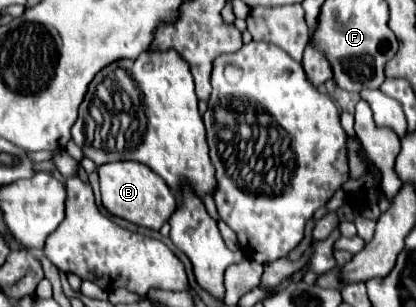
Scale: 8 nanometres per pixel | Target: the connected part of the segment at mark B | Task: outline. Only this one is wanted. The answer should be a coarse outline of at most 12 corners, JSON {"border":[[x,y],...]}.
{"border":[[137,161],[97,169],[111,215],[161,229],[177,209],[165,181]]}

